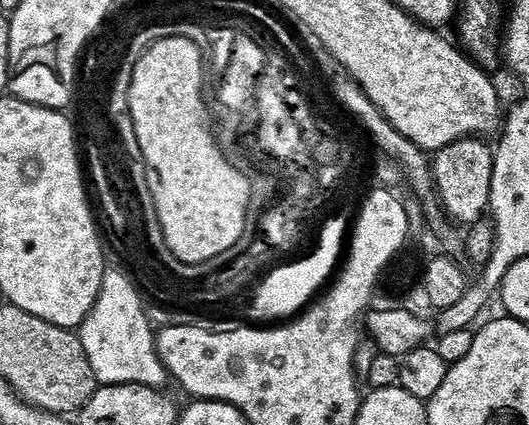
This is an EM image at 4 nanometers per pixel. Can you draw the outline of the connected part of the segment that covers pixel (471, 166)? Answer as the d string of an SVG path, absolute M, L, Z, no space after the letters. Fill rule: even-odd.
M477 137L462 139L436 152L433 157L433 183L449 219L456 224L472 225L480 222L488 212L491 173L494 171L492 146Z

